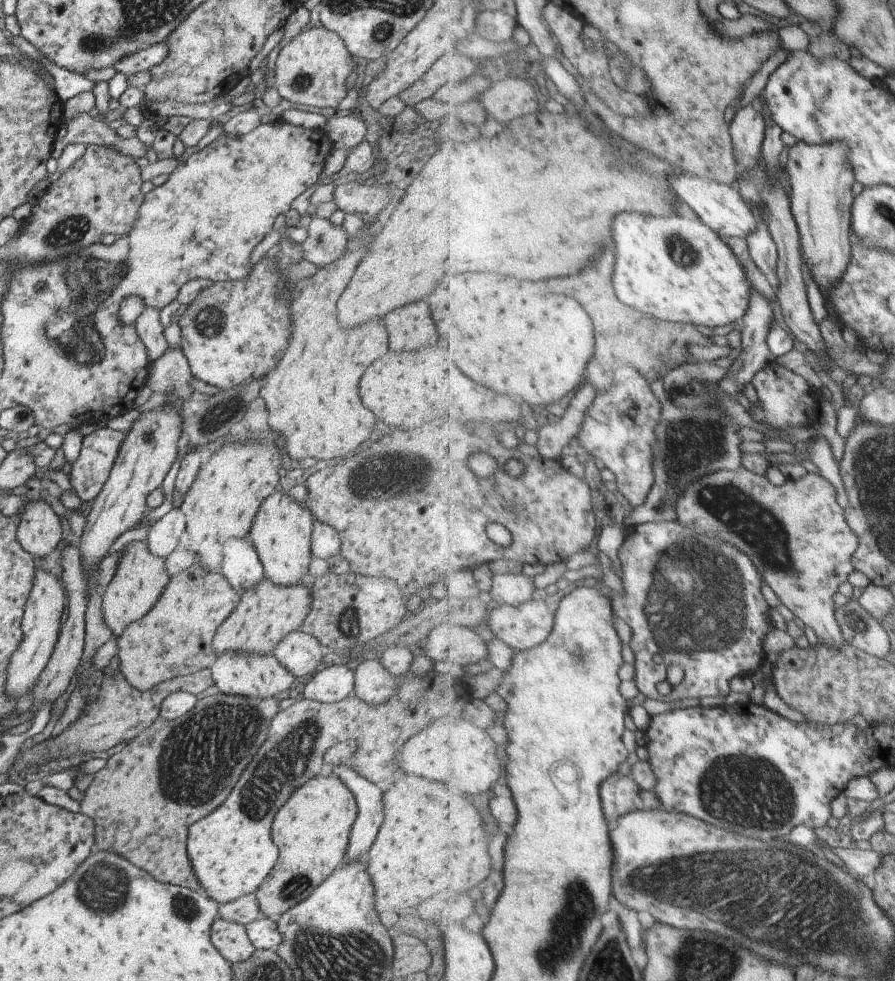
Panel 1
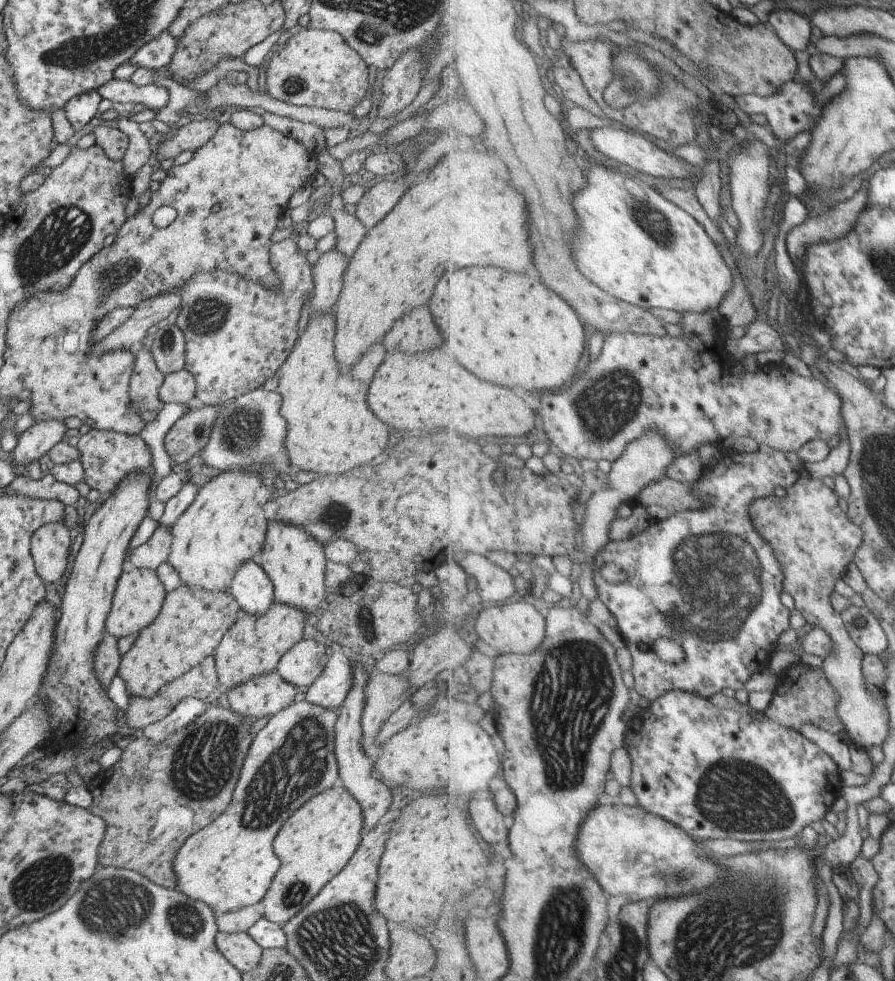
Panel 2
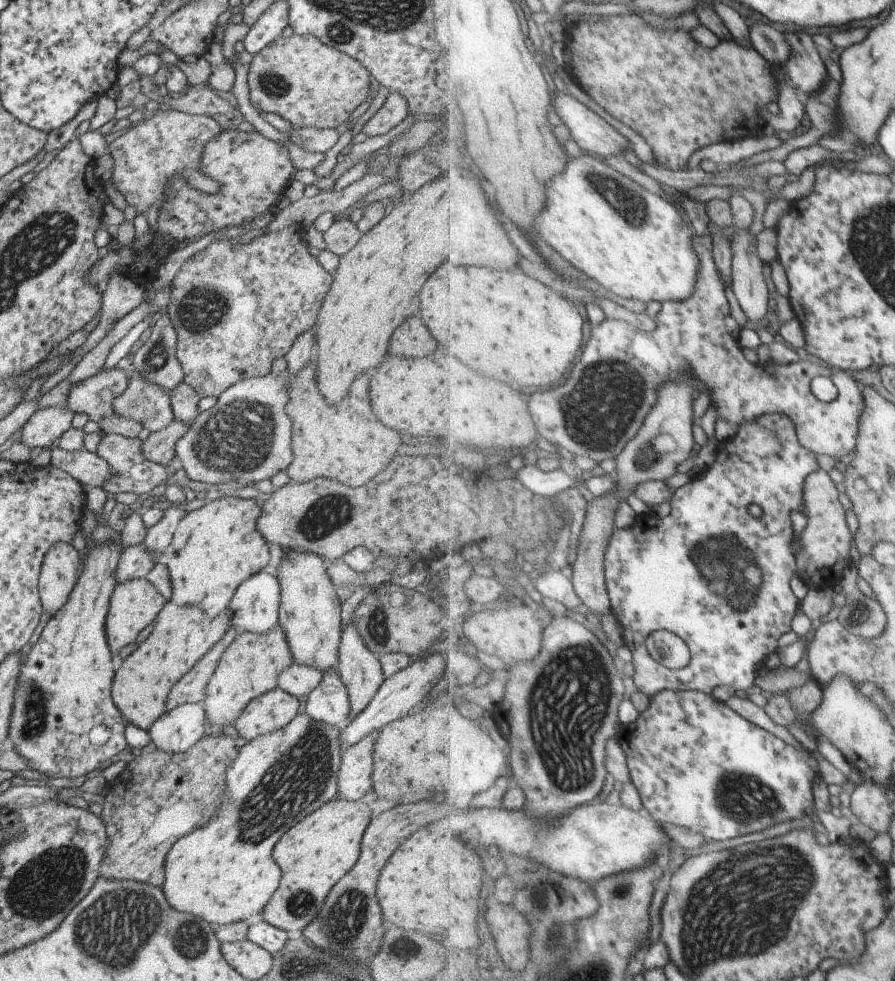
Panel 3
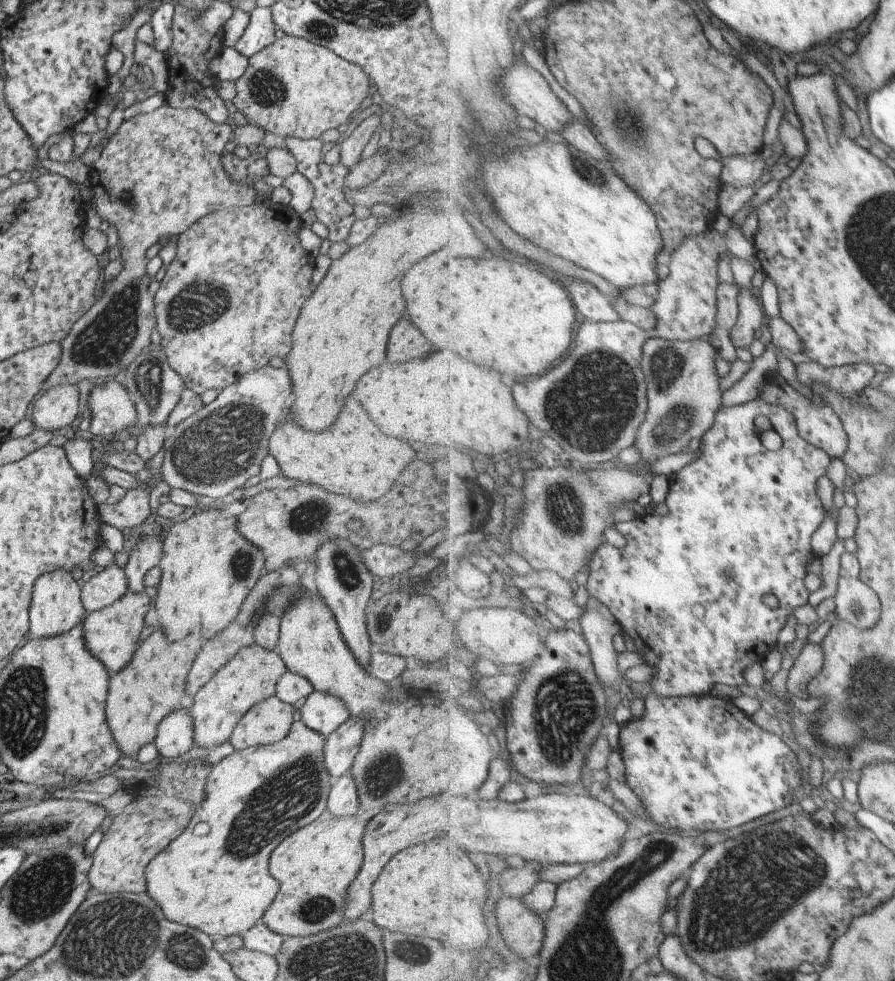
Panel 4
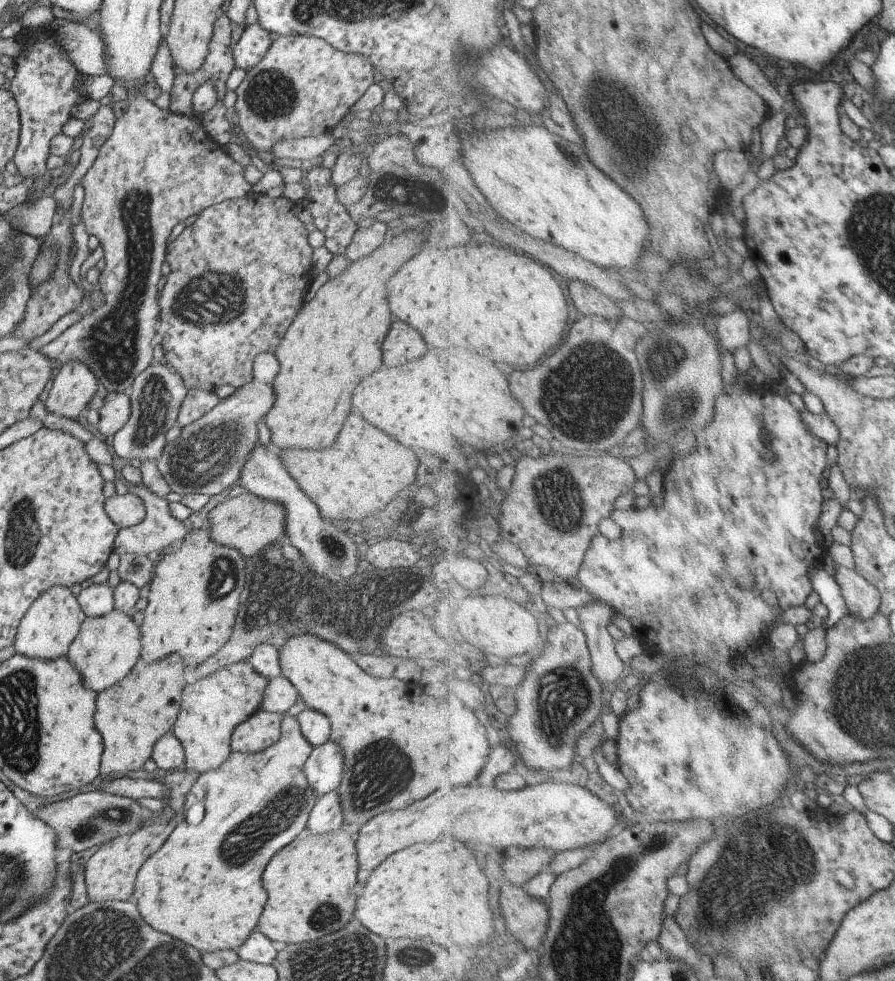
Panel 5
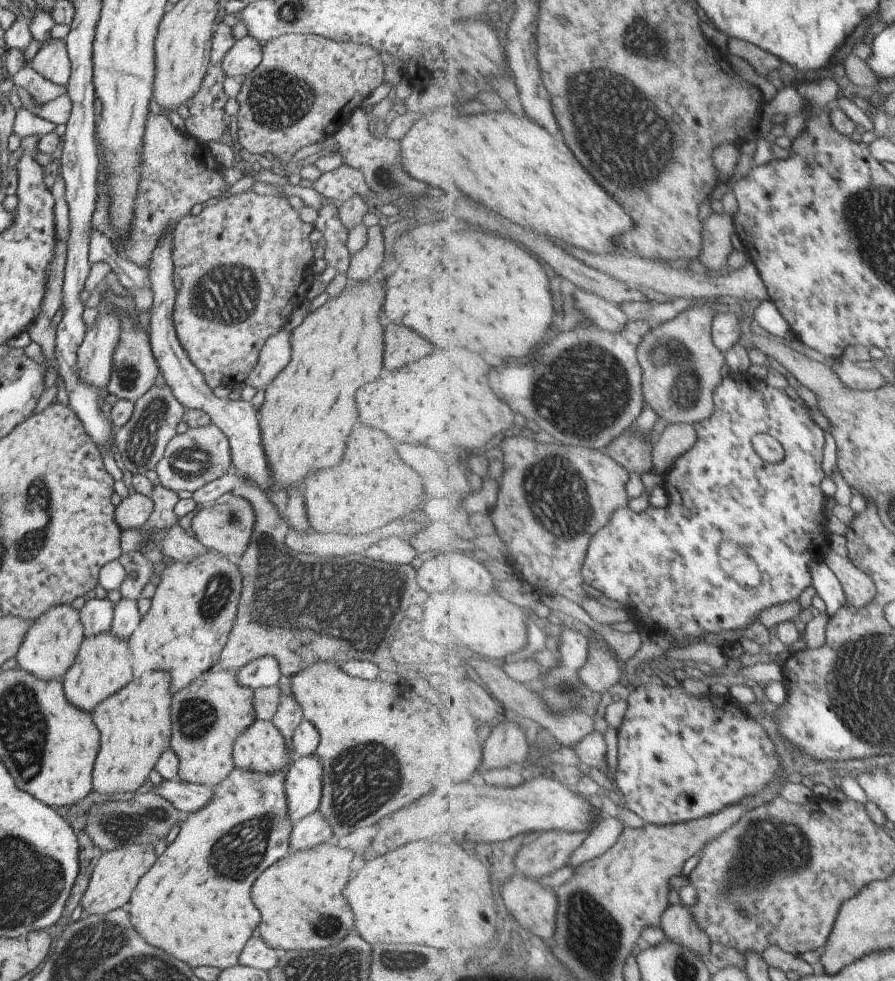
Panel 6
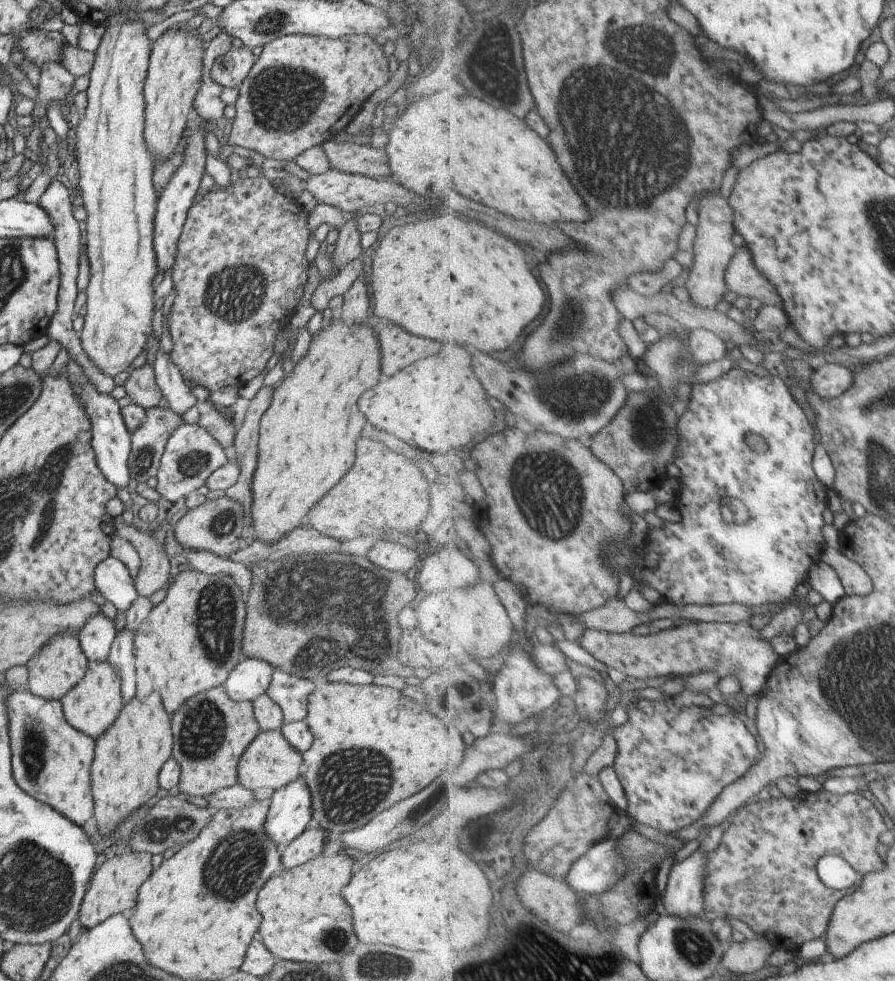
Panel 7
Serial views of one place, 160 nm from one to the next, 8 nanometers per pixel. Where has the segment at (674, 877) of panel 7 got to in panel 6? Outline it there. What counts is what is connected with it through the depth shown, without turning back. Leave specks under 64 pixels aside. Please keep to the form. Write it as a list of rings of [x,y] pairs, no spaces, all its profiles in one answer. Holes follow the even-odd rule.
[[[671,904],[663,914],[661,929],[671,942],[677,942],[701,958],[709,956],[711,936],[697,922],[696,912],[690,906]]]

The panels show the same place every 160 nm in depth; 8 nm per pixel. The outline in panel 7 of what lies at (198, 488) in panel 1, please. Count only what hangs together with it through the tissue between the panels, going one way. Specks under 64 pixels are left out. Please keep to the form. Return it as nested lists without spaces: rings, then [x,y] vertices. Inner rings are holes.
[[[185,566],[171,584],[167,584],[164,599],[152,606],[145,622],[134,632],[132,655],[135,672],[134,695],[137,698],[144,699],[153,688],[157,688],[165,712],[171,714],[189,696],[203,692],[211,686],[223,684],[227,672],[241,660],[242,655],[239,652],[239,640],[241,640],[241,626],[245,614],[243,614],[243,594],[235,584],[236,582],[225,573],[206,575],[197,569]]]

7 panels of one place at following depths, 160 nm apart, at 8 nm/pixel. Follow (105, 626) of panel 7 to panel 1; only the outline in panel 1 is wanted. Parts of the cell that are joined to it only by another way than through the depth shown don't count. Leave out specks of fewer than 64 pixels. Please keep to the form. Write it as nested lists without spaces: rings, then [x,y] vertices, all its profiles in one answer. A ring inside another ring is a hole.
[[[172,508],[148,528],[145,540],[148,551],[165,558],[179,547],[180,534],[184,532],[185,524],[183,513]]]

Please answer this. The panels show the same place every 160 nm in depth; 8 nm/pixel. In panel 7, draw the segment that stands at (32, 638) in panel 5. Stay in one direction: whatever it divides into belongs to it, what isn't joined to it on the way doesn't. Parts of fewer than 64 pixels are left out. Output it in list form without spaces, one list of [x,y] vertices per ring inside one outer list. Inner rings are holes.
[[[71,629],[62,630],[54,634],[31,658],[24,664],[27,669],[27,686],[31,694],[57,699],[66,692],[82,677],[86,669],[86,658],[78,643],[76,632]]]

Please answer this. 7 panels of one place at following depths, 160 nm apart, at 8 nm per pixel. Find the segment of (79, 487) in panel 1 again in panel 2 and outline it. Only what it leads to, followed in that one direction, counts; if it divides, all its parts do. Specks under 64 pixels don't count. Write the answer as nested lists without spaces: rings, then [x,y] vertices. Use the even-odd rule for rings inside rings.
[[[90,429],[86,434],[81,435],[74,446],[78,450],[79,460],[82,466],[82,481],[90,489],[95,489],[99,493],[111,492],[126,474],[131,471],[150,470],[151,455],[146,444],[137,434],[125,434],[103,429]]]

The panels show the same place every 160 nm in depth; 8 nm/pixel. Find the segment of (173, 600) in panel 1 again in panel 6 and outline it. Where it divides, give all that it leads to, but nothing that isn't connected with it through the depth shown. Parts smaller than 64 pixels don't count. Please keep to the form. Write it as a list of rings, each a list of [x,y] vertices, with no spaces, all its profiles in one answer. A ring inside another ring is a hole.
[[[150,670],[141,678],[131,679],[121,690],[109,698],[99,701],[92,710],[93,724],[99,731],[98,751],[92,768],[92,790],[99,792],[100,798],[109,798],[119,792],[139,792],[148,784],[147,774],[154,768],[157,757],[169,747],[171,719],[169,712],[169,674],[161,670]]]

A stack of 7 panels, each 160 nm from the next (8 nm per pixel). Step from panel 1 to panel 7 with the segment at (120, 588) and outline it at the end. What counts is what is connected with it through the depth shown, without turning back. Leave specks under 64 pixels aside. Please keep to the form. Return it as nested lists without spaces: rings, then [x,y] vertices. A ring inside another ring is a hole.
[[[87,661],[82,677],[60,698],[65,720],[78,731],[89,735],[93,740],[113,722],[121,708],[120,676],[105,661]]]

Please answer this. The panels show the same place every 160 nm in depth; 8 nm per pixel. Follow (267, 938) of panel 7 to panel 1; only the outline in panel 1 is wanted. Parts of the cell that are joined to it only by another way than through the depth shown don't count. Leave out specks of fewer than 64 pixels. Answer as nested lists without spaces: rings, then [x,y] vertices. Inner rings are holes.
[[[335,773],[319,774],[296,788],[274,814],[270,832],[277,846],[277,862],[254,890],[258,909],[265,915],[282,915],[305,900],[333,871],[339,868],[349,828],[355,820],[354,796]]]

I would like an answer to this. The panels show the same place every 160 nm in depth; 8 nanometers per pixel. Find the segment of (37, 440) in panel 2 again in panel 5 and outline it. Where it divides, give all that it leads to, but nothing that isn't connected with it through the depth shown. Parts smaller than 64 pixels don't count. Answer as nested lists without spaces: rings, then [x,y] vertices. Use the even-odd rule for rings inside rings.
[[[69,362],[59,367],[43,404],[47,412],[76,419],[87,409],[91,396],[97,395],[98,382],[84,364]]]

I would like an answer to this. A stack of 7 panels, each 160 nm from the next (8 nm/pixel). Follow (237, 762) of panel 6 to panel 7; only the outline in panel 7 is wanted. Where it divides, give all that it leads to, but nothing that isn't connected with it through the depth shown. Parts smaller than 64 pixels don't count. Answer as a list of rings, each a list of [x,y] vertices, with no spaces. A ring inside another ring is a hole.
[[[280,729],[259,731],[257,736],[243,749],[236,766],[236,782],[250,791],[284,787],[302,774],[301,755],[285,740]]]

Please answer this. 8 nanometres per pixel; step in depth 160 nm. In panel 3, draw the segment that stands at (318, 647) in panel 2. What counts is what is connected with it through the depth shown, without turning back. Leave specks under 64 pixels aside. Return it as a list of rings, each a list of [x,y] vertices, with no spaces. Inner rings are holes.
[[[292,661],[279,673],[276,686],[299,698],[299,696],[307,696],[319,684],[321,677],[321,669],[307,663]]]

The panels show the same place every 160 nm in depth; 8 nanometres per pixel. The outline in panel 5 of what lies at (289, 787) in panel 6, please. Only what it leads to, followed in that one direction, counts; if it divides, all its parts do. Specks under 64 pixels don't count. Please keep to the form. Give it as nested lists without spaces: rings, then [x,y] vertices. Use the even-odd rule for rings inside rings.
[[[327,739],[309,753],[304,765],[304,775],[314,793],[321,796],[337,790],[342,766],[342,748],[335,741]]]

